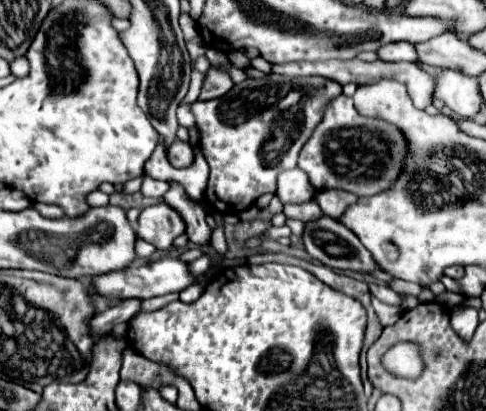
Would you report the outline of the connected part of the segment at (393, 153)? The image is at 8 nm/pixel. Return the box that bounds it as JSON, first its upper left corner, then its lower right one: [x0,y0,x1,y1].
[298,95,406,197]

